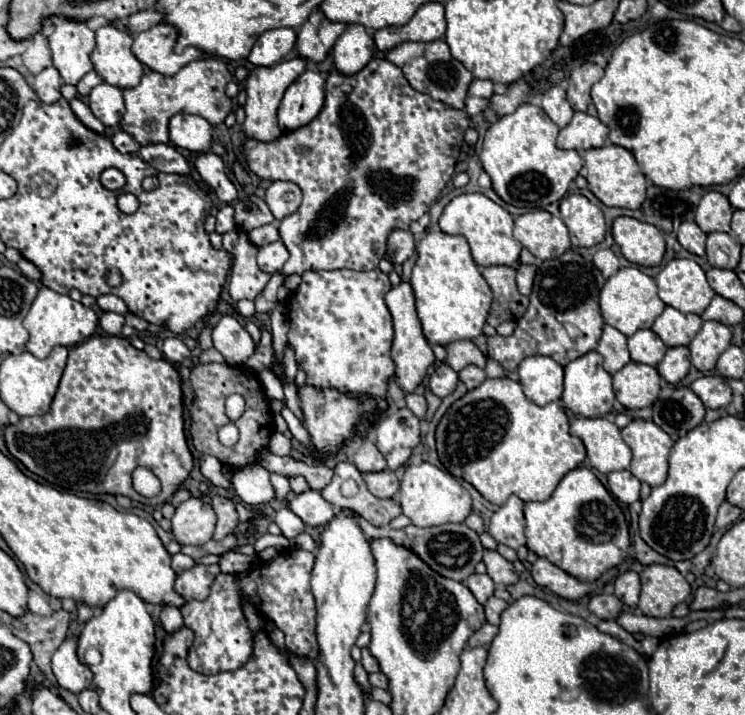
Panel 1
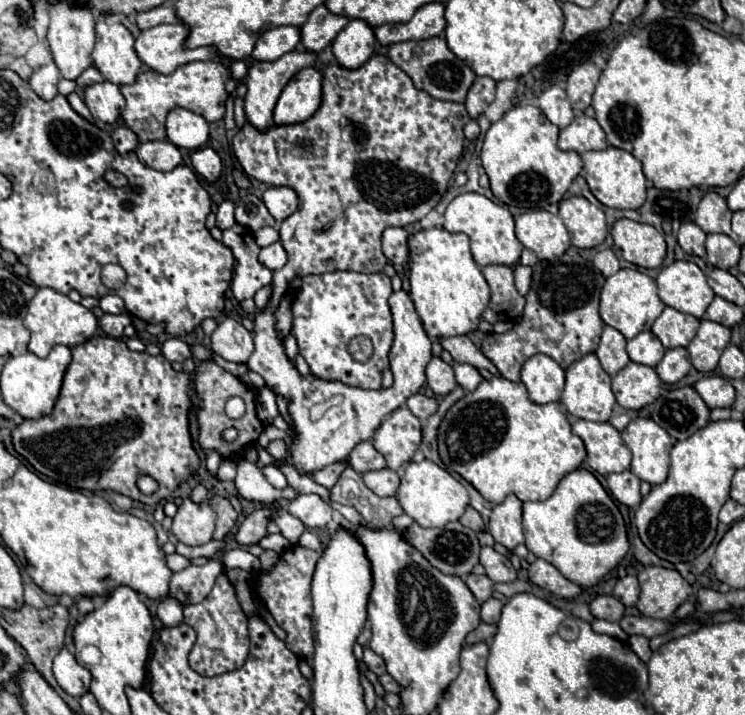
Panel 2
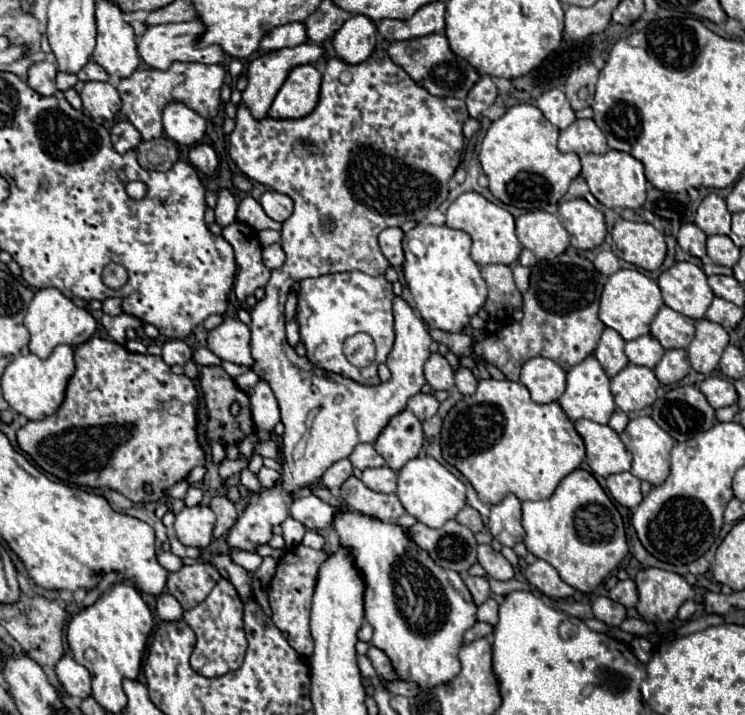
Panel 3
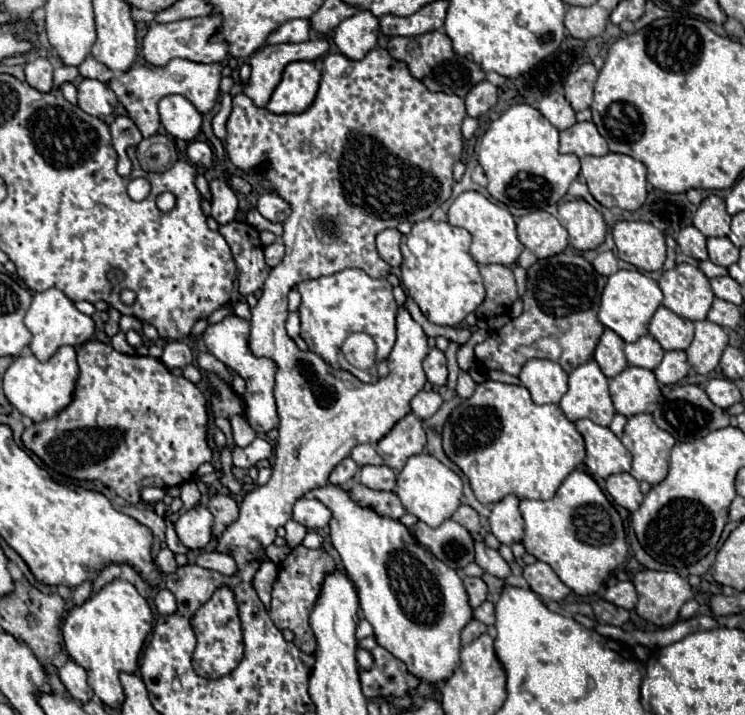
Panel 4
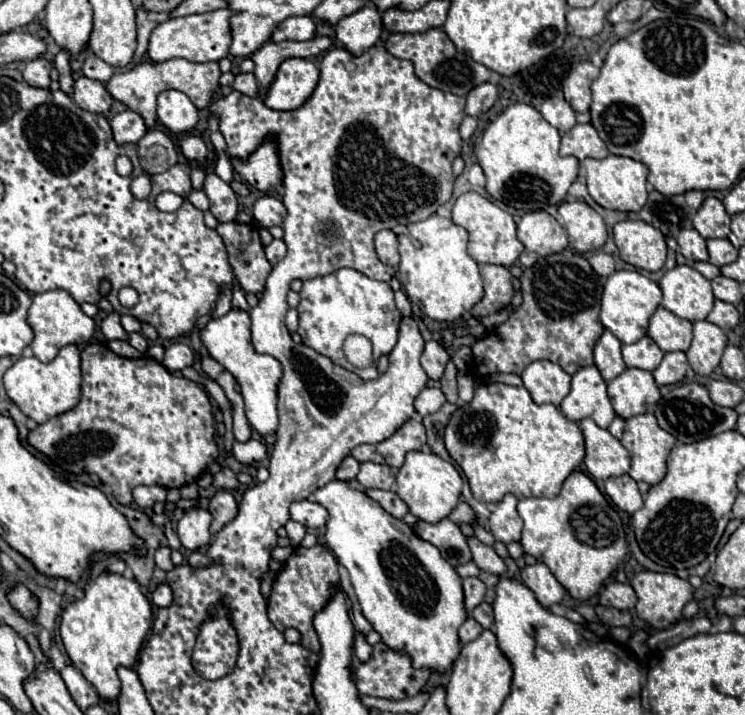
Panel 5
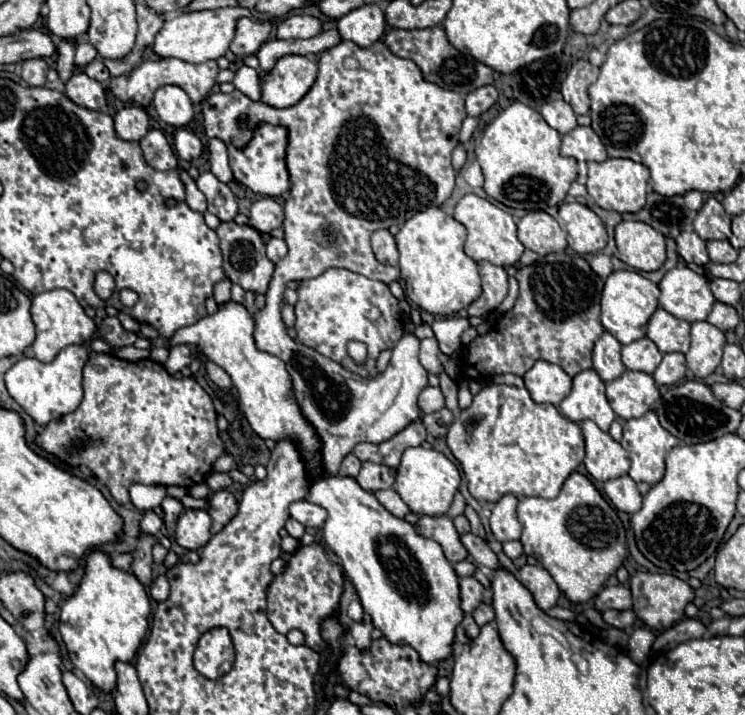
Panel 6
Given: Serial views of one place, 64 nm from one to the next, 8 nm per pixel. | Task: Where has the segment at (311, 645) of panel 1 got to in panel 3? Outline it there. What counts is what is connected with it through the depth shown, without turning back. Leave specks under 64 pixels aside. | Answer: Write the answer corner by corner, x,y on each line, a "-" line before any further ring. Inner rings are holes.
298,544
296,548
288,550
276,568
274,578
270,580
270,588
268,588
268,600
270,600
270,608
272,608
272,620
274,624
288,634
288,644
304,658
312,656
312,648
314,648
314,640
310,636
310,628
308,628
308,616
310,616
310,606
312,606
312,594
314,594
314,586
316,586
316,574
320,564
326,560
326,552
322,550
312,550
304,544
-
226,578
218,580
218,584
214,586
214,590
208,594
204,602
184,612
184,622
196,632
198,638
194,652
190,656
190,666
198,674
206,678
214,678
242,666
248,646
244,631
243,602

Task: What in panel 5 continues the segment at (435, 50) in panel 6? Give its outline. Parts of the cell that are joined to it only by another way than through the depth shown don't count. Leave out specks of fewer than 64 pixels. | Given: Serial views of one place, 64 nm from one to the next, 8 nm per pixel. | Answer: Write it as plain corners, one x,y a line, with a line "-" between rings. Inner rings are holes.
432,28
420,34
390,34
390,38
386,40
386,50
396,58
410,60
414,64
416,76
424,84
440,88
444,92
452,92
456,96
466,96
474,86
488,82
490,78
490,70
474,62
470,56
460,54
442,28

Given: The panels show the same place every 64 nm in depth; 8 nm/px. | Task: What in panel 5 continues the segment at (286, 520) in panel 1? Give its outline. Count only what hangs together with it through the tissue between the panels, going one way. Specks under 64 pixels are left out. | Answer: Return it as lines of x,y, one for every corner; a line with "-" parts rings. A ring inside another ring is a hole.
288,520
288,524
286,524
286,532
288,532
288,538
290,538
292,548
298,548
300,542
302,542
302,538
304,538
304,534
306,534
306,528
304,528
302,524
294,522
294,520

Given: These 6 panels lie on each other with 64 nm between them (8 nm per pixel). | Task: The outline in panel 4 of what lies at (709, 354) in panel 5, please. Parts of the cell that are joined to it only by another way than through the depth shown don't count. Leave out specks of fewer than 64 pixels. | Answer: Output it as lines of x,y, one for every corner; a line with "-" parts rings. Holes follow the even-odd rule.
710,320
694,322
694,326
696,326
696,336
686,350
688,364
698,374
710,374
712,370
716,370
720,362
720,356
728,344
728,334

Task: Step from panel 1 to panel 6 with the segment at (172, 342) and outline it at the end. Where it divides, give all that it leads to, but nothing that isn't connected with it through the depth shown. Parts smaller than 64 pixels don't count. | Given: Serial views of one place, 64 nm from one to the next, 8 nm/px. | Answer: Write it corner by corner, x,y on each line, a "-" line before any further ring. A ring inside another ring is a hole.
178,344
178,346
172,346
170,348
170,354
168,354
168,360
164,362
164,368
170,374
176,374
184,366
190,366
190,362
192,362
192,350
190,350
190,346

